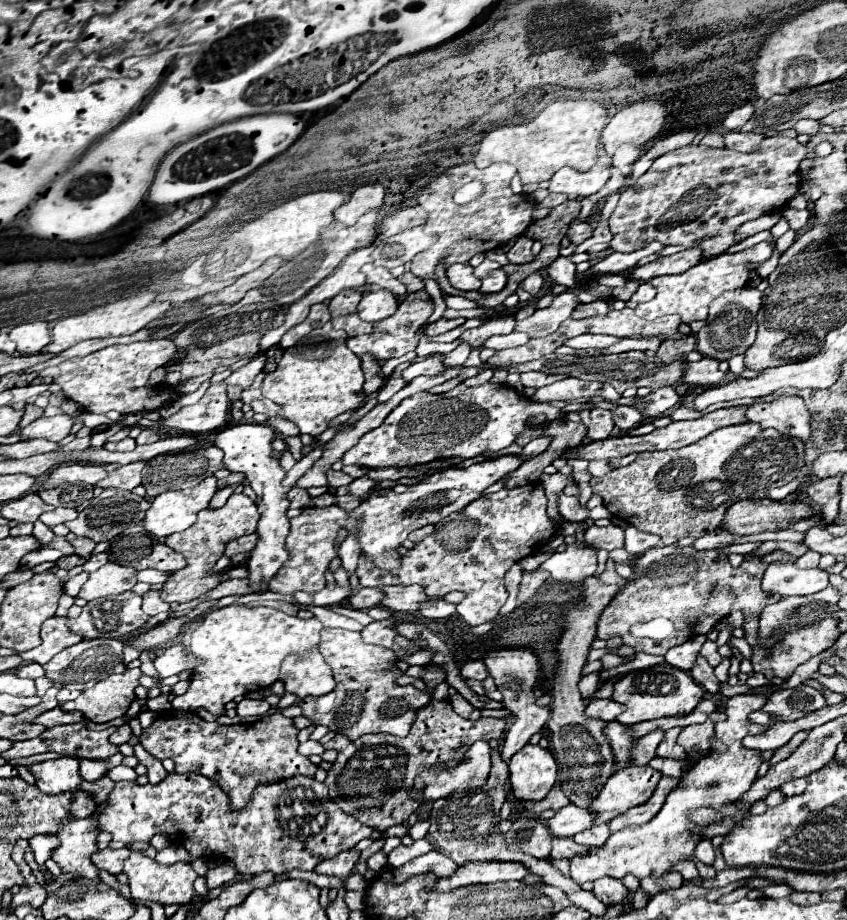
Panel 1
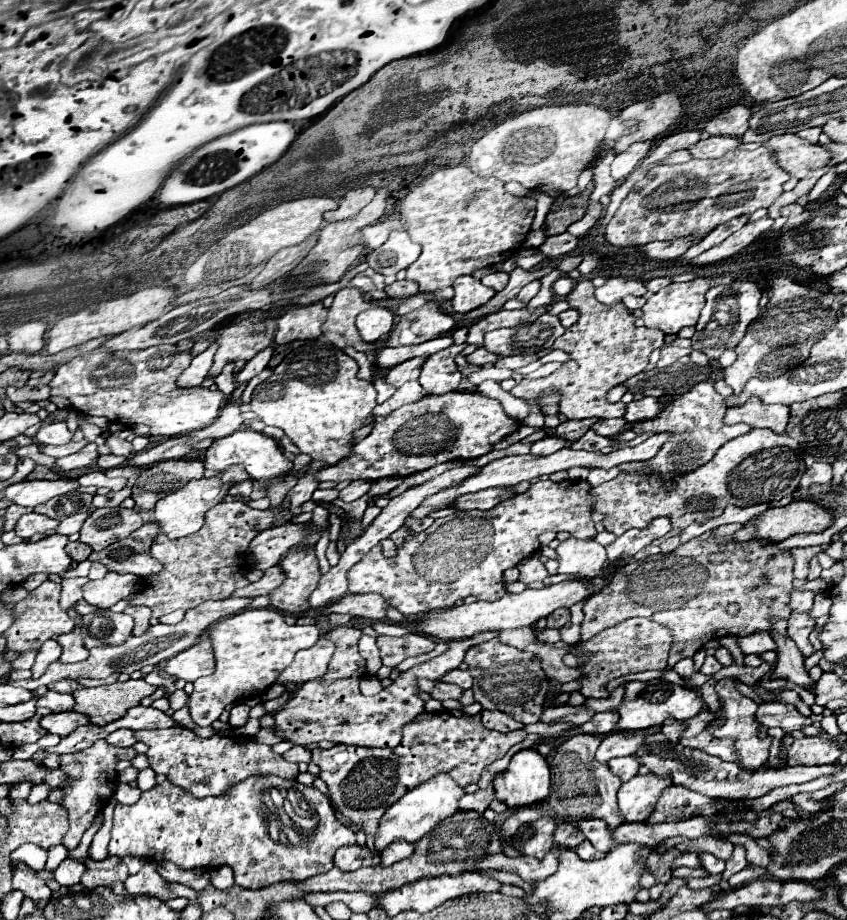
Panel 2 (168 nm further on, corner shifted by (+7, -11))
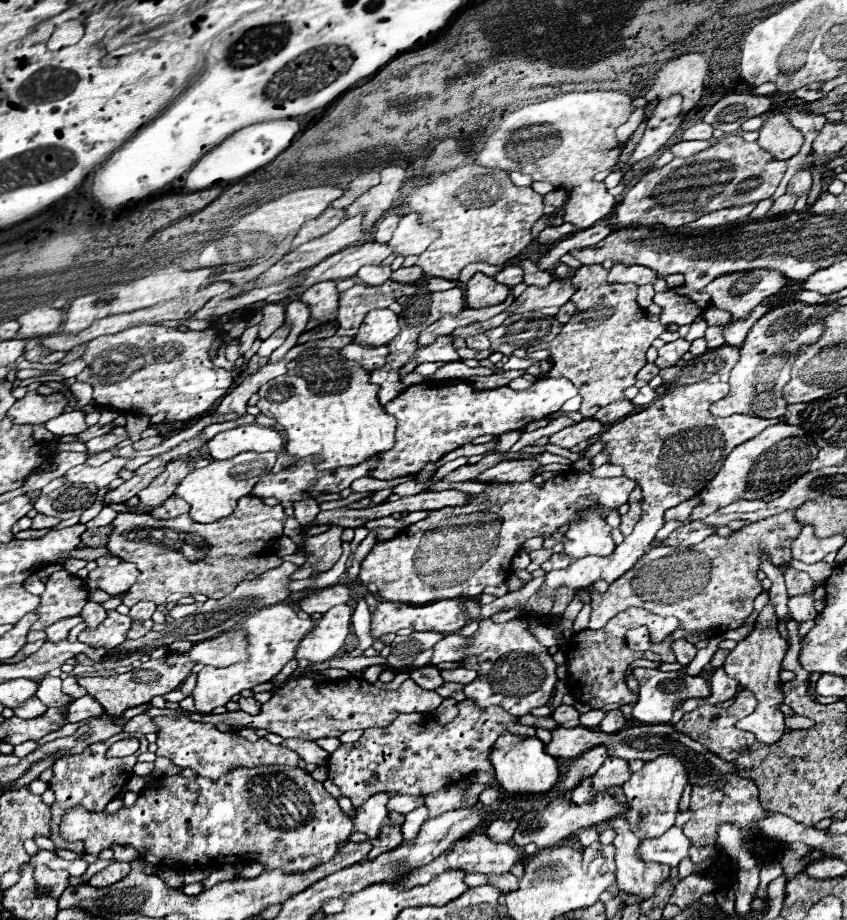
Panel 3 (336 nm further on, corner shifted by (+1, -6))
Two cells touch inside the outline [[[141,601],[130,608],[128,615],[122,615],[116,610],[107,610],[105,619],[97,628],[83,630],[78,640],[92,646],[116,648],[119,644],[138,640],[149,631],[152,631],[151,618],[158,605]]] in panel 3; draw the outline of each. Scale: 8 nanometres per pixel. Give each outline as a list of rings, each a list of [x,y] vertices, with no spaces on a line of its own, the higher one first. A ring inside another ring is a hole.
[[[141,601],[129,610],[129,617],[132,620],[132,627],[126,633],[128,641],[138,640],[149,631],[152,631],[153,619],[151,618],[158,605],[156,603]]]
[[[107,610],[105,619],[97,628],[83,630],[78,640],[92,646],[105,646],[116,648],[119,644],[127,643],[126,633],[132,627],[131,617],[122,615],[116,610]]]

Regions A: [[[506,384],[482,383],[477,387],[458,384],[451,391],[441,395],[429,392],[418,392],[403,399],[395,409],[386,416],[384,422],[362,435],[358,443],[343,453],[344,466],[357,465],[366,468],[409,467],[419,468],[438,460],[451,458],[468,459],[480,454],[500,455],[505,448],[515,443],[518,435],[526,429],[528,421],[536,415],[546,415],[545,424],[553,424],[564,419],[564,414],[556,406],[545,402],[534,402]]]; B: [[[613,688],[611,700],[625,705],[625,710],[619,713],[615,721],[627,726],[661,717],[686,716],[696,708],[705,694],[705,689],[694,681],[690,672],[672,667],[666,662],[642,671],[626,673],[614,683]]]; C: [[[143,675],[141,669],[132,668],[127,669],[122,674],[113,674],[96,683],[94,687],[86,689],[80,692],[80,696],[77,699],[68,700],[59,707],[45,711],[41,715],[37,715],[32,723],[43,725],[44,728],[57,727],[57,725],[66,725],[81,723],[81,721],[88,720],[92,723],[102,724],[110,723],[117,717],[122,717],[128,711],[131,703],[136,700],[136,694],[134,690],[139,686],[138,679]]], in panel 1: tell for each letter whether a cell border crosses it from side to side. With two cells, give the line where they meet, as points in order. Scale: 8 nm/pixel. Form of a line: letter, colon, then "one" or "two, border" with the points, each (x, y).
A: one
B: one
C: two, border (59, 708), (78, 711), (85, 719)

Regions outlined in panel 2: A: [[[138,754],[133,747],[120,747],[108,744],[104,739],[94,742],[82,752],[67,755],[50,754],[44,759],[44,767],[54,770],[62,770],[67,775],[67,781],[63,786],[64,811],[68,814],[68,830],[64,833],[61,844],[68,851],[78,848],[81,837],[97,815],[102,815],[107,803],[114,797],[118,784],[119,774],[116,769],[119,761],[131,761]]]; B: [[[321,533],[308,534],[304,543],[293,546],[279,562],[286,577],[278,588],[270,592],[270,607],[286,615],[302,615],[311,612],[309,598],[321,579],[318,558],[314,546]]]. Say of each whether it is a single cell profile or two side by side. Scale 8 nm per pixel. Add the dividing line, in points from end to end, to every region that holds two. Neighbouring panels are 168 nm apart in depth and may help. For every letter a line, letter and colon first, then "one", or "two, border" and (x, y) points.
A: one
B: one

